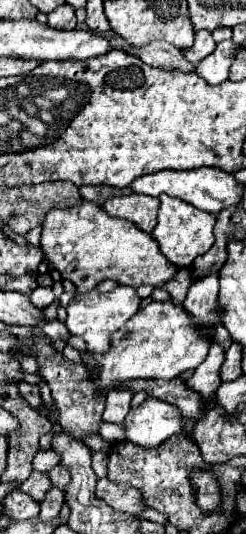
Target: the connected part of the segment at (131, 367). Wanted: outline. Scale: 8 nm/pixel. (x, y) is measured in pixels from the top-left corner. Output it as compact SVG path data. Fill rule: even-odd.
M152 301L112 335L108 353L84 353L82 361L88 365L88 369L94 369L96 385L108 389L132 379L174 379L182 371L196 369L206 353L208 339L204 337L202 329L192 325L190 315L186 315L182 305L174 305L172 301Z

